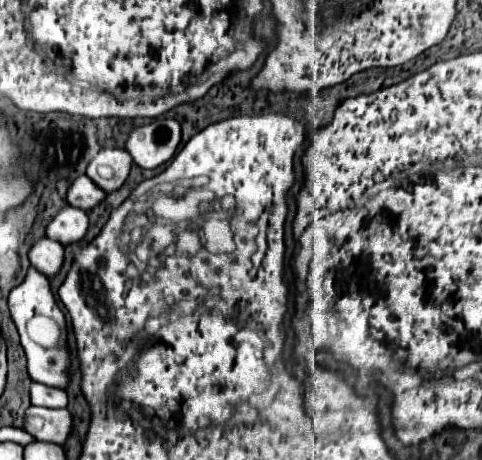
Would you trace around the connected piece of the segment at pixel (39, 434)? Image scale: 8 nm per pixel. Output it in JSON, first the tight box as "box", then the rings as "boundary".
{"box":[24,406,72,444],"boundary":[[[32,406],[26,410],[24,430],[30,432],[36,440],[64,444],[72,430],[72,414],[68,410],[50,410]]]}

